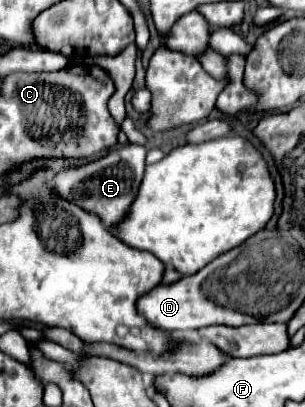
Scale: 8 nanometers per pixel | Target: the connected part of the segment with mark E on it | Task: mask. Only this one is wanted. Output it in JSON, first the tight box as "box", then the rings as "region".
{"box":[49,144,147,232],"region":[[[127,144],[123,148],[111,150],[105,158],[97,162],[89,162],[77,168],[67,168],[53,178],[49,178],[49,186],[53,194],[59,198],[65,198],[67,202],[73,202],[75,206],[81,206],[85,212],[95,212],[101,222],[115,232],[117,224],[125,220],[125,214],[129,214],[129,204],[133,204],[133,198],[137,198],[137,190],[141,186],[143,170],[145,170],[145,154],[147,148],[139,144]]]}

